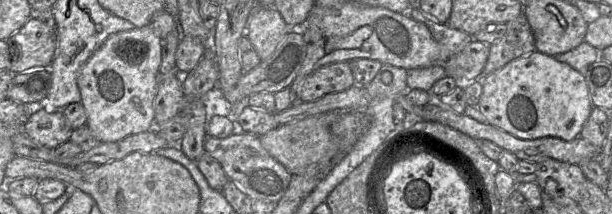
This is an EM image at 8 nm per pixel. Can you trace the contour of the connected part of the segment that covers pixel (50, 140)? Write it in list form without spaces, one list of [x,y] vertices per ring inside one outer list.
[[[41,109],[30,115],[24,125],[24,133],[31,140],[50,149],[55,149],[67,142],[72,131],[73,130],[66,121],[62,110],[48,112],[45,109]]]

